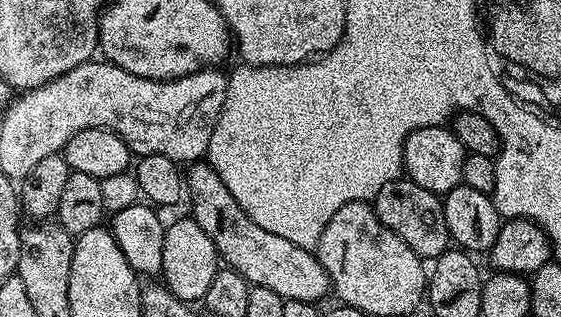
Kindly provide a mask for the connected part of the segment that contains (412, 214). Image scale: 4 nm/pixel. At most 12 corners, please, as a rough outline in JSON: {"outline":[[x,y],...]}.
{"outline":[[409,178],[372,201],[378,220],[417,256],[451,247],[439,193]]}

